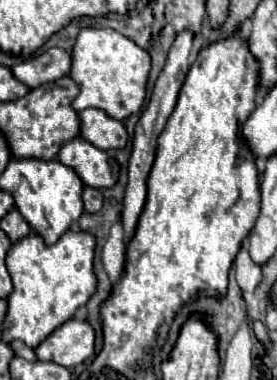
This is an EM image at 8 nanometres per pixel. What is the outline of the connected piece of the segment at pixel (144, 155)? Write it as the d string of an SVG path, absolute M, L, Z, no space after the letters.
M184 30L176 36L170 54L168 54L168 62L164 66L164 70L160 72L156 86L152 90L152 98L146 106L146 110L142 112L138 124L136 124L136 134L134 134L134 142L132 142L132 156L130 156L130 174L128 174L128 186L126 186L126 196L124 196L124 208L122 208L122 222L124 222L124 240L128 242L128 236L132 236L132 228L136 228L136 220L144 208L144 200L146 200L146 178L148 172L154 164L154 154L156 154L156 138L160 136L160 132L166 126L168 116L172 114L174 106L176 106L176 98L178 92L182 88L182 82L186 78L188 72L188 56L190 56L190 48L192 48L192 38L194 34L190 30Z

